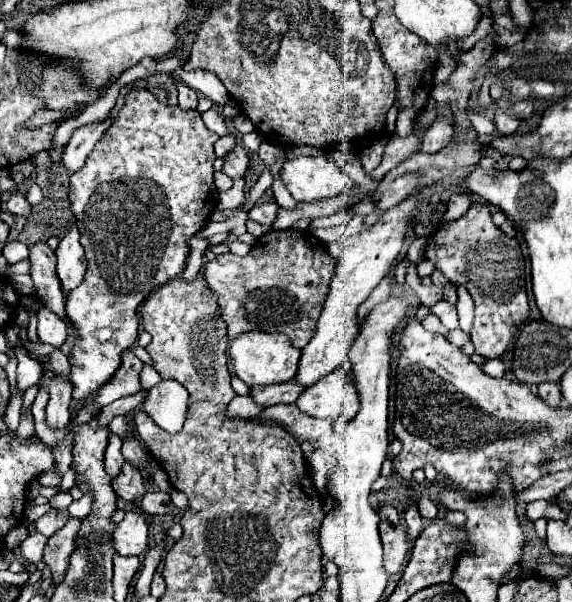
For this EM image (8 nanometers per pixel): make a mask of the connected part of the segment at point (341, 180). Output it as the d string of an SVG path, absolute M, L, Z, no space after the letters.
M296 156L294 160L286 160L282 180L296 202L332 198L354 186L330 156Z

